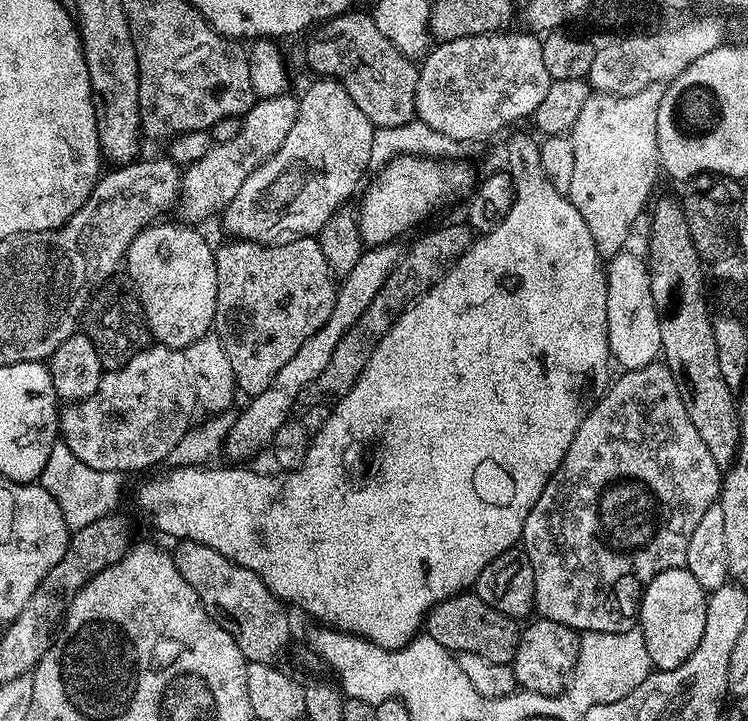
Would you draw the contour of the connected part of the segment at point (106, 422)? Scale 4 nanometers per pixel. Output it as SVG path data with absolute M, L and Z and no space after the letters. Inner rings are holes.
M156 344L134 354L134 358L126 362L126 366L113 372L105 371L94 394L82 401L69 403L65 408L68 409L58 416L58 432L75 458L96 471L129 474L140 472L143 468L152 468L155 464L163 465L170 450L174 450L174 446L178 446L181 438L188 433L193 423L192 411L197 411L198 405L190 378L190 366L186 366L183 351Z

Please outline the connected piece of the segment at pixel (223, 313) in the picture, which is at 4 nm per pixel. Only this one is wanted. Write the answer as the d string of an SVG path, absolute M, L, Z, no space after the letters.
M302 236L285 244L255 244L252 240L235 238L227 242L215 249L218 302L214 334L226 350L226 358L230 358L237 389L251 398L262 394L274 382L274 374L294 358L302 342L328 321L334 310L338 284L326 262L326 254L322 254L319 239Z

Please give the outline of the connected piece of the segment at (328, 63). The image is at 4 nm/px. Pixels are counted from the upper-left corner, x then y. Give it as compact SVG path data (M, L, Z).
M349 10L319 25L316 40L309 44L306 52L308 64L316 72L315 75L339 81L354 99L354 104L366 114L366 118L371 121L373 127L393 128L394 126L408 124L416 116L415 92L419 69L415 66L411 57L405 56L378 29L371 13L356 11Z

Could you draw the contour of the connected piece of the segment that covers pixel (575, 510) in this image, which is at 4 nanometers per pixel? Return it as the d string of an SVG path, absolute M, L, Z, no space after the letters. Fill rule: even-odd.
M657 362L641 368L625 371L609 383L605 393L585 412L578 430L574 434L574 442L570 442L570 450L562 458L558 470L546 482L538 502L530 510L524 523L522 547L530 558L530 566L534 566L534 598L535 611L543 619L558 622L567 628L575 628L577 633L586 632L625 632L637 627L640 614L640 600L644 596L644 588L658 574L671 568L685 567L686 552L691 535L697 529L702 514L720 499L722 469L714 462L710 450L706 450L706 442L702 442L698 430L694 430L694 422L690 422L690 414L686 414L686 406L680 397L676 379L668 369L667 363Z

